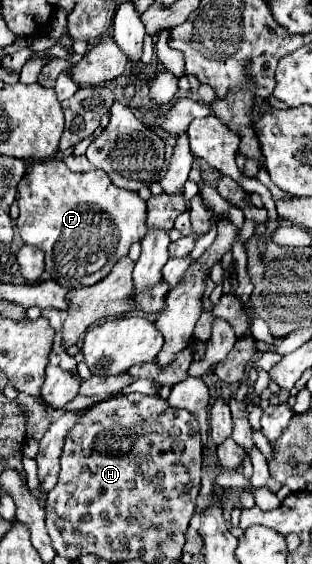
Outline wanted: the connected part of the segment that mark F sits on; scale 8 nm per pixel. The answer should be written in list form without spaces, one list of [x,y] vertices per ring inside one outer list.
[[[47,159],[45,163],[33,163],[29,173],[17,185],[19,191],[19,219],[17,231],[25,245],[33,245],[45,253],[45,271],[51,279],[65,287],[87,287],[99,283],[113,265],[129,253],[129,247],[139,241],[147,227],[147,205],[135,193],[119,189],[111,183],[109,175],[101,169],[85,173],[73,173],[61,159]]]

